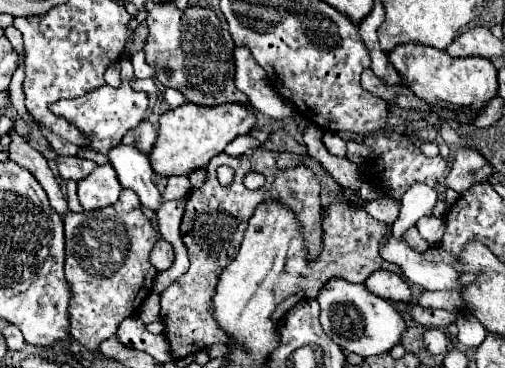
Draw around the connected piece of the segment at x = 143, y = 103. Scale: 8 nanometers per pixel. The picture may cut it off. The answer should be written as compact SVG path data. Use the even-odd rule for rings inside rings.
M123 78L121 88L111 88L111 86L103 86L97 88L81 98L71 98L71 100L57 100L53 102L53 106L49 106L49 110L61 118L65 118L69 124L77 126L77 130L81 130L81 134L85 132L85 136L89 138L89 148L105 154L113 148L121 144L123 134L129 128L135 128L147 110L147 94L145 92L133 92L129 86L129 78Z

